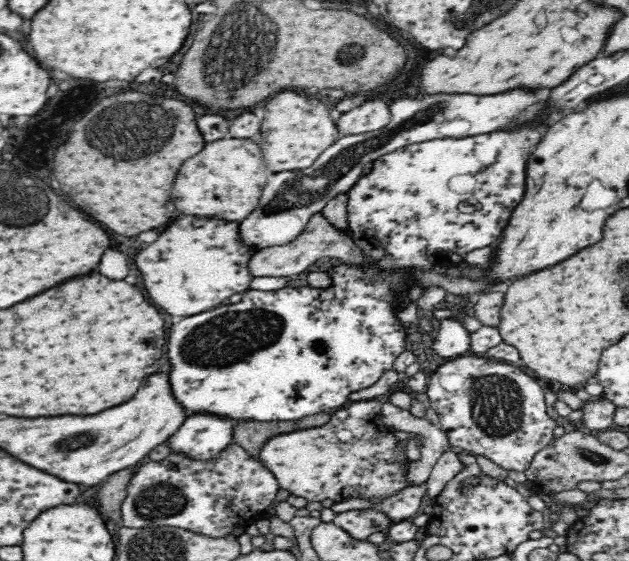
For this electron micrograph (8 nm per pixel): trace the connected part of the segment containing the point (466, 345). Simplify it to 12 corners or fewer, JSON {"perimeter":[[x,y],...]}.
{"perimeter":[[465,305],[439,319],[438,361],[468,354]]}

